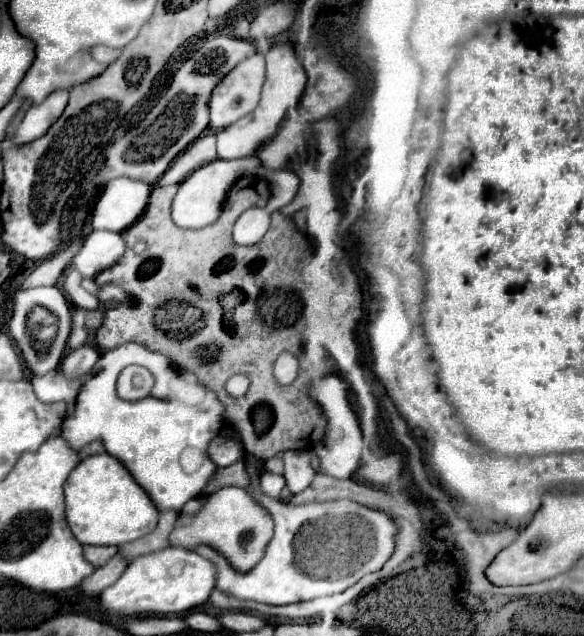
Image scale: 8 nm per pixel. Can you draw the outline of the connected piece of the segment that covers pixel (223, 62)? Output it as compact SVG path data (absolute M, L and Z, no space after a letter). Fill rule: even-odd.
M226 35L208 39L174 73L168 91L156 101L156 105L140 121L140 125L108 145L104 171L102 169L98 171L94 183L100 185L122 175L146 181L150 185L158 183L158 179L168 169L172 159L180 151L184 151L194 139L198 139L200 133L208 127L208 99L214 85L218 85L226 73L230 73L240 61L244 61L254 53L256 53L254 45L242 39L234 39Z

